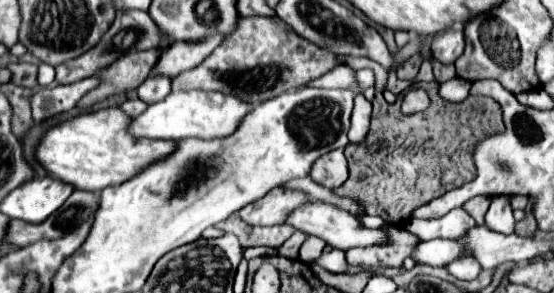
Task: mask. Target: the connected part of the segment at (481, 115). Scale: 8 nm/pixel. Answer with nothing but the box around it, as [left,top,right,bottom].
[334,82,504,226]

